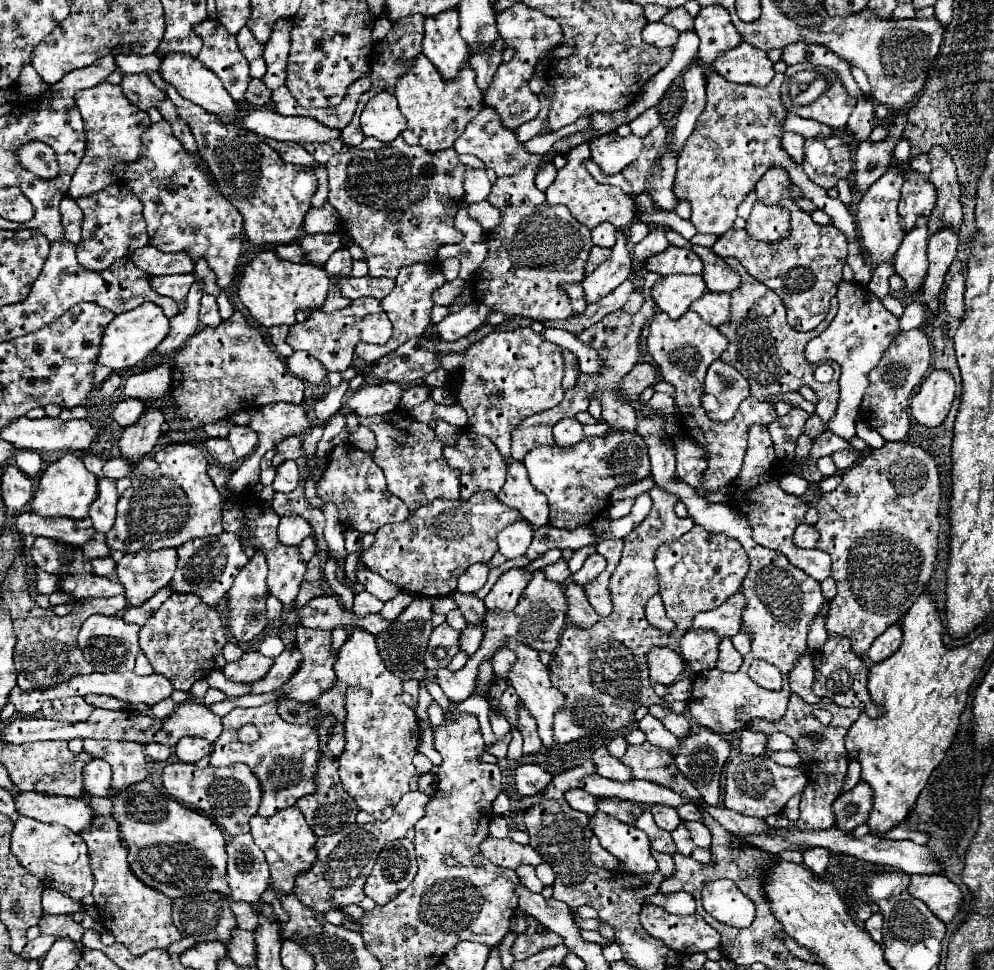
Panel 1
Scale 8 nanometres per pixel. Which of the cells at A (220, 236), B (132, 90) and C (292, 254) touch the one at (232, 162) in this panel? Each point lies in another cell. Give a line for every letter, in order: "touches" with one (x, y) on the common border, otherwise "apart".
A: touches (229, 201)
B: touches (157, 84)
C: touches (285, 244)

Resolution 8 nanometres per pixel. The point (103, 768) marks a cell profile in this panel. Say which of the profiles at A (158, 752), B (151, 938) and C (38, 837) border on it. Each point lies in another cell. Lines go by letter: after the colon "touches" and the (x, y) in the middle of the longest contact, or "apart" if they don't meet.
A: apart
B: touches (98, 796)
C: apart

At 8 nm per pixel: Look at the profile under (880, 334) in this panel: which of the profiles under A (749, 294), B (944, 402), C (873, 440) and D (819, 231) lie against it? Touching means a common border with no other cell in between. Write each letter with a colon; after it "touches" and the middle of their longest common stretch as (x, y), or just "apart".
A: touches (820, 333)
B: apart
C: touches (855, 427)
D: touches (837, 288)

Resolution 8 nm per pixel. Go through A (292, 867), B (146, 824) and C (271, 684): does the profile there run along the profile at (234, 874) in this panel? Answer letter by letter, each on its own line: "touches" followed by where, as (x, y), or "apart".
A: touches (264, 856)
B: touches (226, 869)
C: apart

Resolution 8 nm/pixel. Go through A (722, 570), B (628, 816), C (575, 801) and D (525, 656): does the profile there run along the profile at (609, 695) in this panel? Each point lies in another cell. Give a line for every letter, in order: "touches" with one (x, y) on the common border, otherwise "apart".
A: touches (655, 554)
B: apart
C: apart
D: touches (559, 706)

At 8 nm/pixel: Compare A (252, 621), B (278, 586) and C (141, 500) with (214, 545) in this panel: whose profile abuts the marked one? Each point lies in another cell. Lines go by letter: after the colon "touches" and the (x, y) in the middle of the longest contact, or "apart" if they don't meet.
A: touches (236, 577)
B: touches (234, 534)
C: touches (199, 537)

